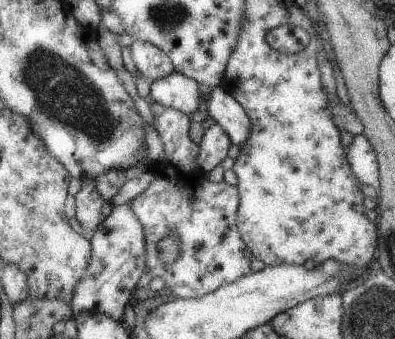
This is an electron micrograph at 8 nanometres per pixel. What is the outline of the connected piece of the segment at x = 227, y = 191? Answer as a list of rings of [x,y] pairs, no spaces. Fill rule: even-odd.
[[[149,102],[155,115],[155,129],[161,136],[164,146],[165,158],[162,161],[153,163],[152,166],[160,166],[165,163],[166,166],[172,166],[176,172],[162,174],[154,168],[156,178],[150,183],[150,186],[142,194],[130,201],[131,209],[136,218],[143,226],[145,234],[145,249],[147,250],[147,268],[153,278],[160,276],[165,281],[165,287],[162,293],[175,294],[178,299],[194,299],[199,293],[210,292],[214,287],[233,283],[237,278],[250,274],[250,262],[253,260],[253,254],[248,250],[246,243],[241,237],[237,225],[237,210],[239,207],[239,188],[229,185],[222,181],[213,183],[207,179],[207,175],[195,163],[196,156],[200,152],[199,146],[190,138],[191,121],[186,113],[162,106],[160,103]],[[175,230],[180,237],[181,255],[180,258],[167,265],[160,260],[158,252],[158,241]]]

